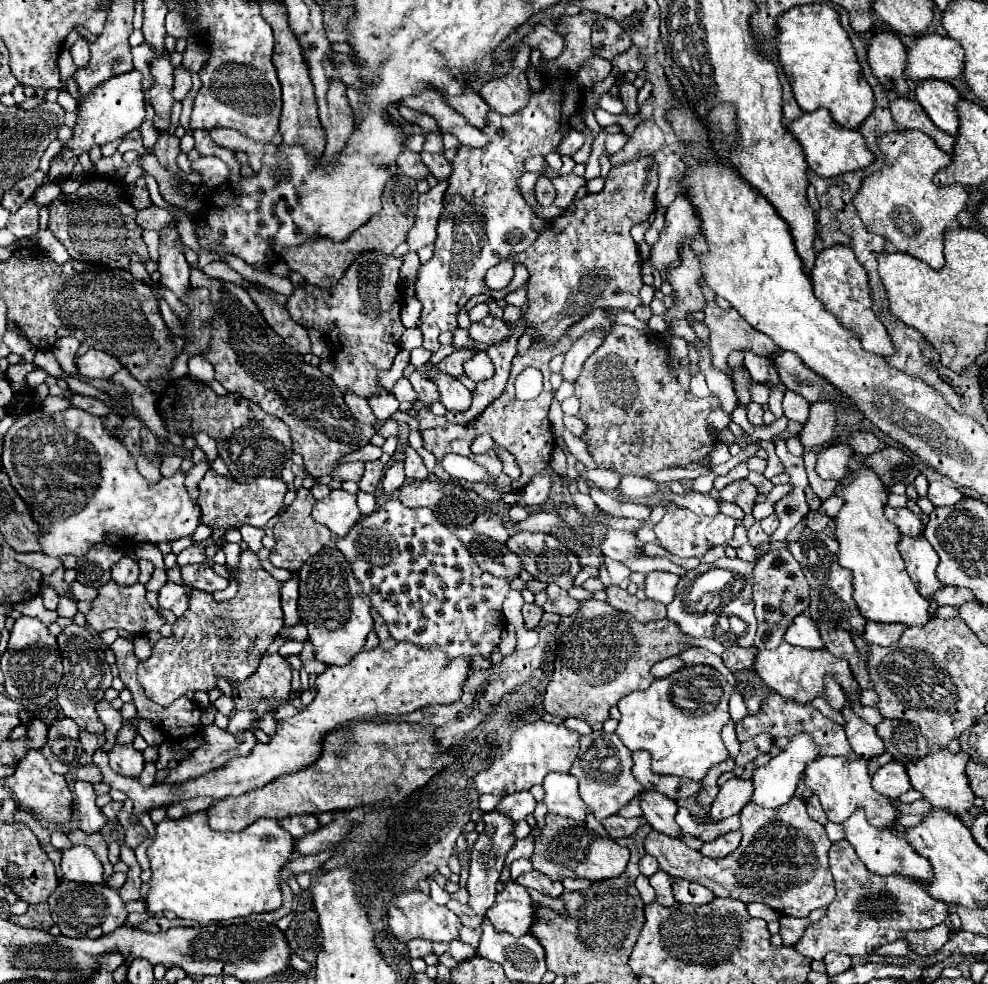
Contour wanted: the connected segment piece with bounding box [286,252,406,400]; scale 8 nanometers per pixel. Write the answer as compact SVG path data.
M364 252L354 260L354 264L346 270L344 278L336 286L320 288L320 286L306 284L302 288L296 288L294 294L288 298L286 310L290 312L290 316L304 328L316 328L324 332L330 344L334 346L332 348L334 372L330 378L336 382L342 394L352 392L366 400L370 396L376 396L378 394L376 386L380 384L378 372L390 370L394 356L400 352L400 336L406 330L404 324L400 322L400 304L402 304L402 296L398 288L400 286L400 278L398 278L400 266L402 266L402 258L396 258L396 256L386 258L382 252Z

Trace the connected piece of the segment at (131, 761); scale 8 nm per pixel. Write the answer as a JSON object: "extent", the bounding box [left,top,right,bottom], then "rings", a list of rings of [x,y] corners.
{"extent":[110,744,144,778],"rings":[[[116,744],[110,752],[110,768],[116,770],[116,774],[120,776],[128,776],[128,778],[138,778],[142,768],[144,768],[144,758],[142,758],[142,752],[136,752],[132,748],[132,744],[128,746],[122,746],[122,744]]]}

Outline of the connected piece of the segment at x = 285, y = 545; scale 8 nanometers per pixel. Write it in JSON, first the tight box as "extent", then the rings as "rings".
{"extent":[270,488,332,572],"rings":[[[298,488],[296,490],[296,500],[292,502],[292,506],[288,506],[288,510],[274,524],[272,532],[274,532],[276,546],[270,552],[270,562],[276,568],[286,568],[290,572],[296,572],[312,554],[316,554],[320,548],[324,548],[326,544],[332,542],[332,532],[326,526],[316,524],[310,516],[314,502],[316,502],[314,496],[306,488]]]}

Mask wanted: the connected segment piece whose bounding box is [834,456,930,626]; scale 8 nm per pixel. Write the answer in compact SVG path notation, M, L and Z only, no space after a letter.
M856 456L850 458L852 482L848 486L838 484L836 494L844 500L836 521L835 538L840 546L838 564L850 568L854 580L854 600L864 618L874 622L902 622L906 626L928 624L928 602L918 594L914 582L910 580L904 560L898 552L900 530L884 516L884 506L888 502L888 488L880 484L870 468L864 468Z

